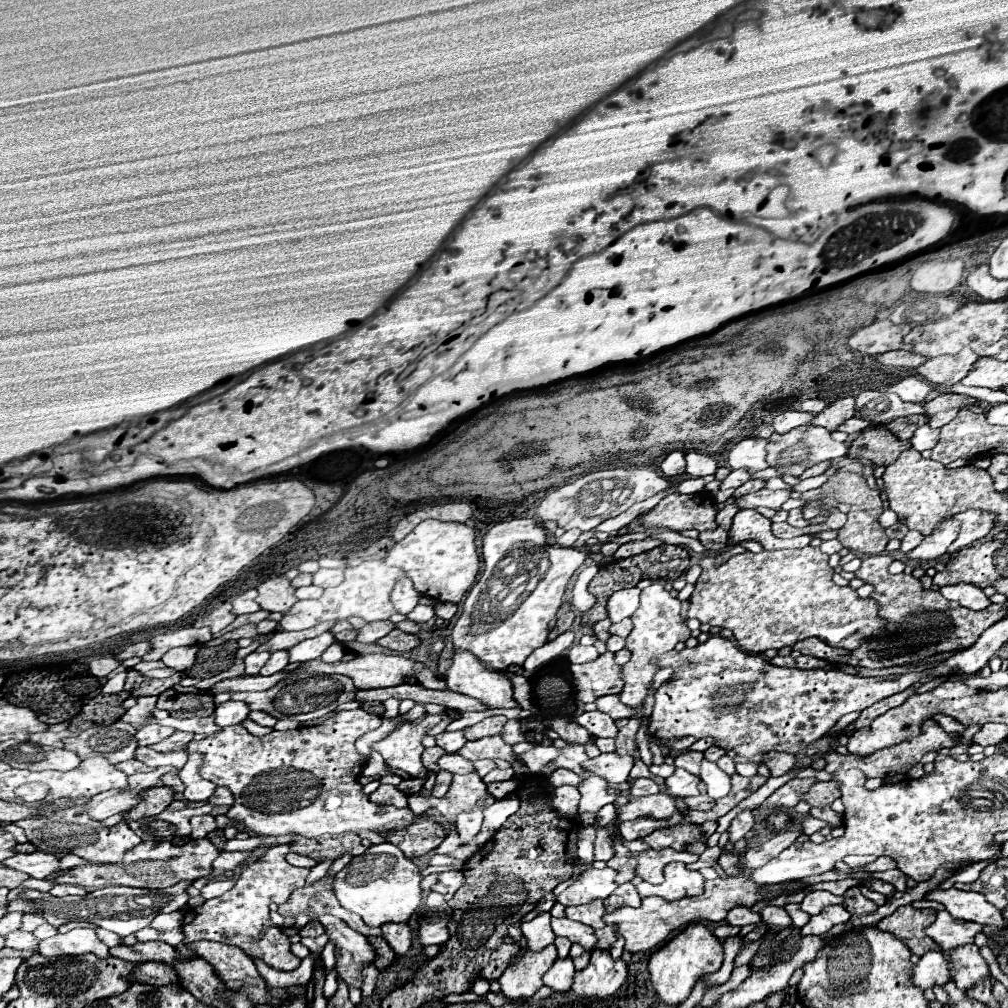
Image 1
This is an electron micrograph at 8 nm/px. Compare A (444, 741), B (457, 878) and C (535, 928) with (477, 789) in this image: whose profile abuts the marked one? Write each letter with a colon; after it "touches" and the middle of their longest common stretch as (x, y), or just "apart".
A: apart
B: apart
C: apart

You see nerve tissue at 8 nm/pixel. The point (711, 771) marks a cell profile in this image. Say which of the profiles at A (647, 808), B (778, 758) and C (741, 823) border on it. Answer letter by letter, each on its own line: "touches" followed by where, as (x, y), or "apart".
A: apart
B: apart
C: apart

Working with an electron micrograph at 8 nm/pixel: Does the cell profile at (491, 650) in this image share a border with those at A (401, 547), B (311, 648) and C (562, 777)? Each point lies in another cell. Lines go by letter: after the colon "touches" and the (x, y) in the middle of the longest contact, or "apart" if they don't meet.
A: touches (480, 557)
B: apart
C: apart

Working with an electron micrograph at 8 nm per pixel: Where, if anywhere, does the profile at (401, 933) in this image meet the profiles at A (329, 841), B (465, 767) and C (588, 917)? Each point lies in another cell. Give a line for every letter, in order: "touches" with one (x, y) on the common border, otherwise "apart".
A: apart
B: apart
C: apart

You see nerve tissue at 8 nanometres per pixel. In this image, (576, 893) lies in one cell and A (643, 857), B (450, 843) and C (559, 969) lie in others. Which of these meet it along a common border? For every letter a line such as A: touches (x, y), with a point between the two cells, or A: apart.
A: apart
B: apart
C: apart

